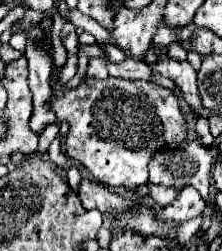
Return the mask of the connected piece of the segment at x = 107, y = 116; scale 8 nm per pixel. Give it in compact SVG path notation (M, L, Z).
M52 60L52 96L48 106L56 114L58 122L70 124L70 132L66 136L66 154L82 164L100 184L108 188L138 188L140 184L148 182L148 164L164 144L174 144L188 138L188 124L180 110L180 102L176 94L168 88L162 88L154 82L144 80L126 80L126 78L112 78L98 80L92 76L84 76L76 88L68 88L62 78L62 68L58 68Z

